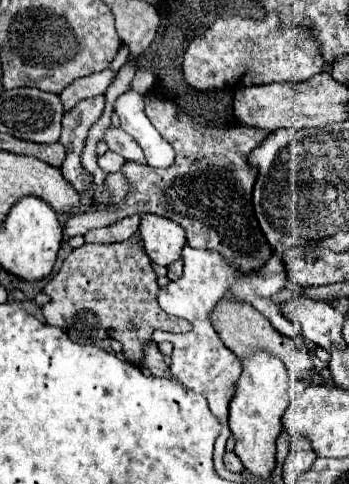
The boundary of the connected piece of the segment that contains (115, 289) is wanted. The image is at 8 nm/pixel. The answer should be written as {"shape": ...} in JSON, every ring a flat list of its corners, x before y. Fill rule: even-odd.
{"shape":[[139,236,135,240,119,242,119,244,83,244,81,248,71,250,63,266,59,268,57,276,43,286,43,292,51,298,43,306,43,316,47,324,65,330,67,336,77,344,95,344,99,340,113,338,123,344,123,354,127,358,141,360,143,342,151,340,153,330,167,330,167,332,191,330,191,324,187,320,169,316,161,310,161,306,157,304,159,290,161,288,157,284,157,276,151,268,151,260,143,252]]}

